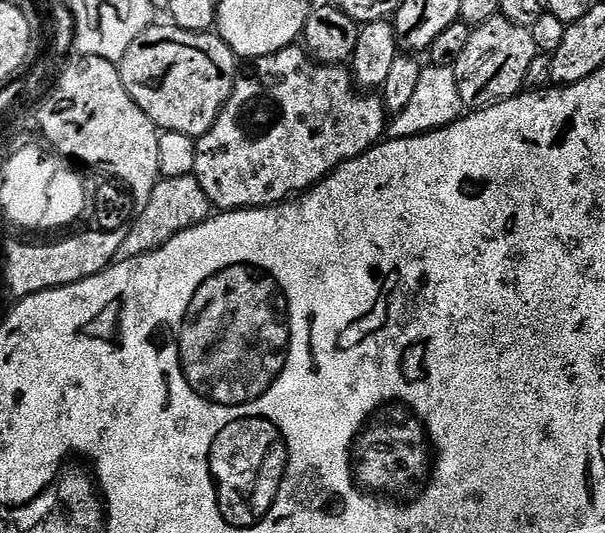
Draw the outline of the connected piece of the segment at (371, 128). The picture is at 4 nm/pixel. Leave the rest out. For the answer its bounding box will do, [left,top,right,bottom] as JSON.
[194,44,388,211]

